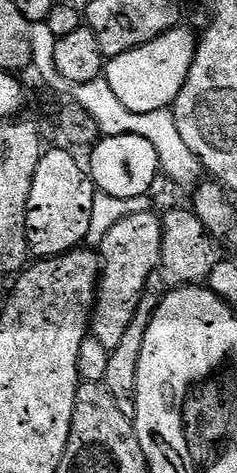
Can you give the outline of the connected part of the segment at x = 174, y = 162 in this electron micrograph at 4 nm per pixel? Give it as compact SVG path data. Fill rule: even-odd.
M83 84L78 87L74 101L82 108L91 113L92 117L99 121L99 129L104 135L132 134L133 136L143 136L149 140L150 144L157 150L159 157L159 169L171 182L176 182L179 186L194 188L199 185L204 177L205 171L194 152L181 140L181 135L177 130L177 120L174 119L170 109L158 110L157 112L145 112L144 114L134 114L113 96L113 92L106 88L94 90L96 87L91 84Z

